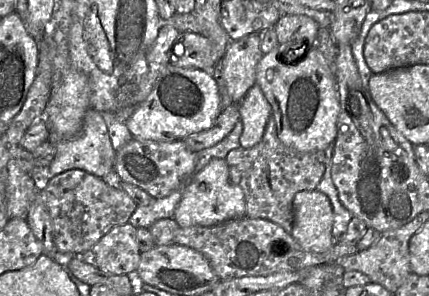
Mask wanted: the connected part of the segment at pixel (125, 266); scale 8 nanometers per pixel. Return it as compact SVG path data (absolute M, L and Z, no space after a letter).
M129 222L115 226L91 249L76 256L112 274L135 275L140 262L136 231Z

